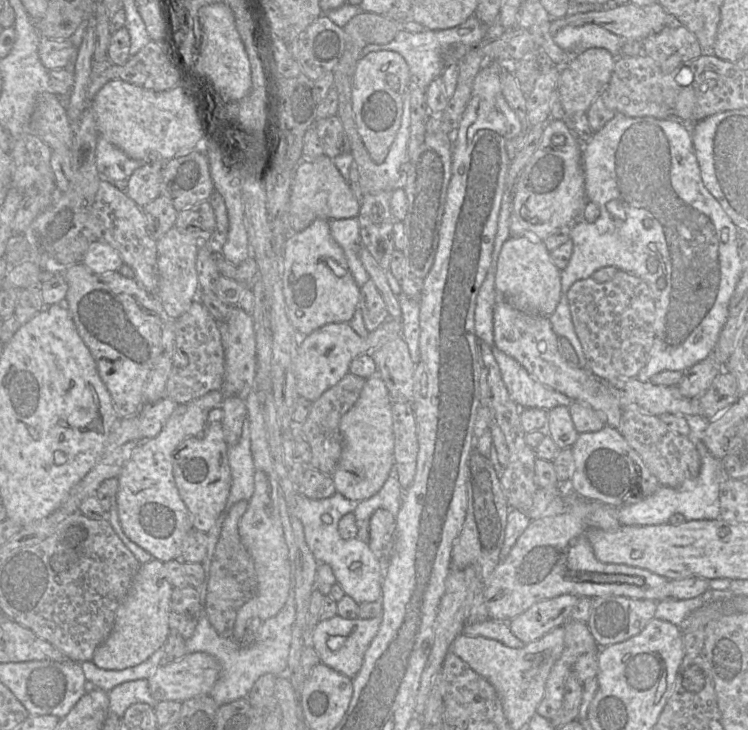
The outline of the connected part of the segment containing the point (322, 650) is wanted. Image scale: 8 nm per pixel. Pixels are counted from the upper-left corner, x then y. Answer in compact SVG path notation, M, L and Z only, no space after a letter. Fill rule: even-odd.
M382 615L371 619L345 619L335 616L329 620L320 621L310 633L310 641L320 656L321 663L350 677L359 673L366 651L377 635L382 623Z

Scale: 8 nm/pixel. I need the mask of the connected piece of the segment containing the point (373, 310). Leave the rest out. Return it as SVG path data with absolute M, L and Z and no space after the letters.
M370 278L360 287L358 307L362 310L364 325L368 332L375 330L390 317L382 295Z

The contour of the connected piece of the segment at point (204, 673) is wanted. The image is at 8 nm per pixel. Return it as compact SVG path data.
M205 652L187 653L169 664L160 664L148 679L150 693L157 702L184 702L194 697L209 695L221 672L218 660Z

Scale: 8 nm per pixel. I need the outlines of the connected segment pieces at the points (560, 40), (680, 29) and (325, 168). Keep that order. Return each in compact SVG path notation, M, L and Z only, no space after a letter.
M597 25L567 26L553 36L554 42L570 56L576 56L591 48L604 48L616 59L621 56L623 40Z
M682 25L665 27L645 38L643 49L644 54L665 72L673 71L704 54L696 36Z
M323 154L316 159L302 159L292 178L289 213L291 230L300 232L316 219L345 219L358 216L360 200L355 197L349 182L342 177L333 160Z

